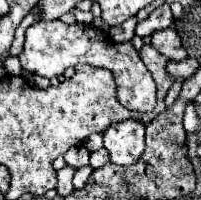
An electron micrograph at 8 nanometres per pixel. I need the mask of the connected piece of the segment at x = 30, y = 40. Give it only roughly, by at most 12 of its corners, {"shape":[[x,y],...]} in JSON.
{"shape":[[38,21],[22,69],[58,77],[80,63],[108,69],[132,111],[156,105],[156,85],[132,41],[92,25]]}

